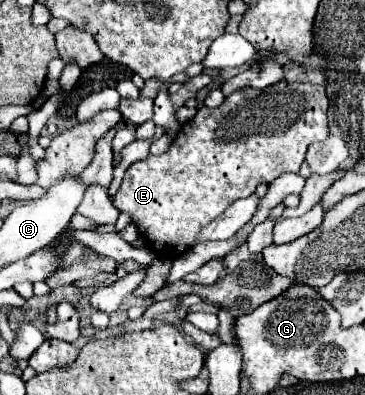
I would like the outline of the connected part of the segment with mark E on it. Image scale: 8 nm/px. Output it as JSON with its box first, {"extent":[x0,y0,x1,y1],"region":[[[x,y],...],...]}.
{"extent":[113,83,329,257],"region":[[[275,83],[267,89],[241,89],[231,93],[221,107],[201,107],[193,121],[173,139],[167,153],[131,165],[113,199],[119,213],[129,213],[131,221],[149,241],[159,257],[175,257],[197,243],[197,233],[207,221],[213,221],[237,199],[249,197],[259,183],[271,183],[281,173],[299,173],[305,151],[311,143],[323,141],[329,135],[327,127],[327,95],[323,85],[311,83]]]}

